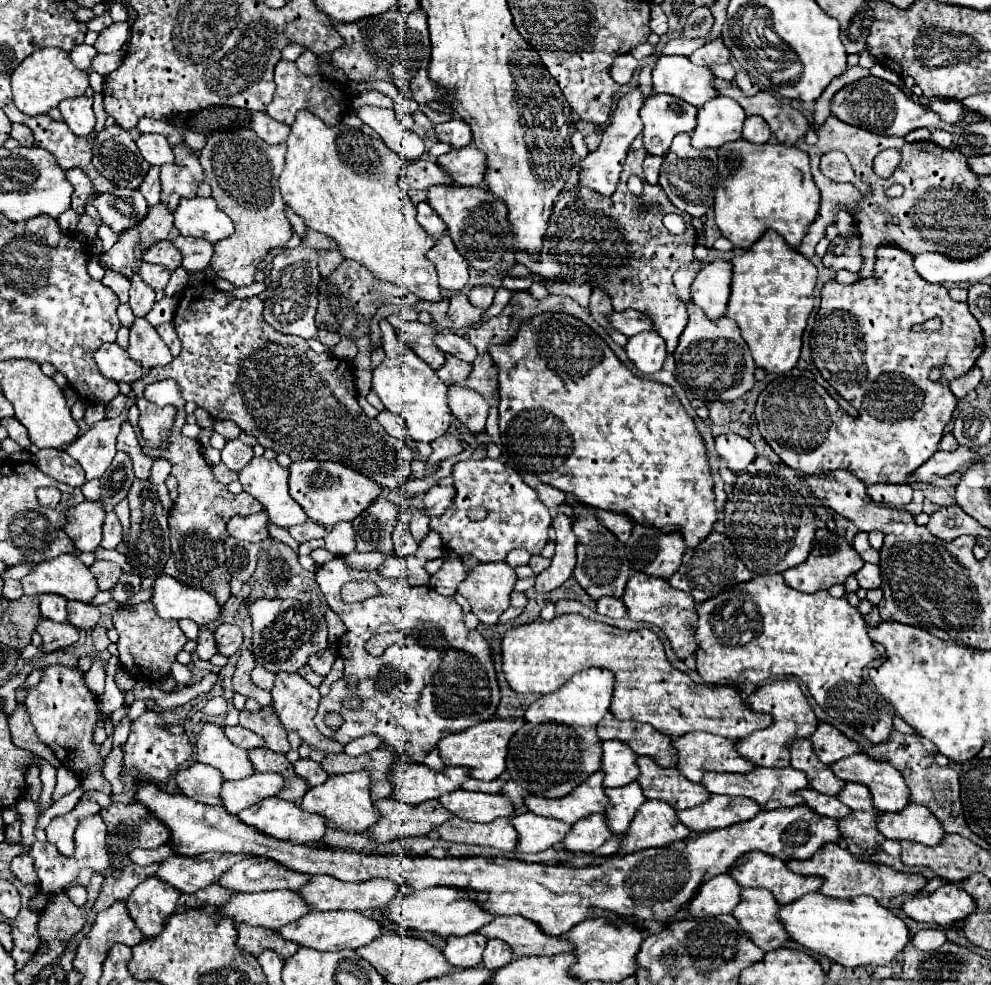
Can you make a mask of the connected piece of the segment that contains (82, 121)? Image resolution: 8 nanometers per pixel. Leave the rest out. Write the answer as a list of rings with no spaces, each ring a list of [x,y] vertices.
[[[79,96],[79,98],[71,98],[71,100],[63,100],[59,104],[59,110],[61,110],[67,126],[77,136],[87,136],[93,132],[93,126],[95,126],[93,98]]]

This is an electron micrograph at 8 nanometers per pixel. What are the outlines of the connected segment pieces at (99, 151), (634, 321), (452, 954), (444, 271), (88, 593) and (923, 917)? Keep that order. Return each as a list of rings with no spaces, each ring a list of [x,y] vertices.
[[[117,124],[95,136],[91,162],[103,178],[119,188],[139,188],[149,170],[129,132]]]
[[[633,310],[627,312],[611,312],[607,314],[609,320],[609,328],[623,332],[627,338],[643,332],[643,330],[653,330],[651,322],[647,322],[647,318],[643,318],[643,314],[635,314]]]
[[[473,932],[463,938],[447,938],[443,954],[447,962],[455,968],[475,968],[483,962],[485,946],[487,938],[483,938],[479,932]]]
[[[445,234],[439,242],[427,252],[427,258],[435,264],[439,274],[439,286],[445,290],[459,292],[465,288],[469,278],[469,264],[467,260],[455,250],[455,244]]]
[[[61,554],[55,560],[33,566],[33,570],[21,578],[21,586],[27,596],[59,594],[77,602],[91,602],[99,592],[95,576],[75,554]]]
[[[945,884],[929,896],[915,896],[903,904],[903,912],[909,918],[941,928],[963,920],[973,910],[975,900],[955,884]]]

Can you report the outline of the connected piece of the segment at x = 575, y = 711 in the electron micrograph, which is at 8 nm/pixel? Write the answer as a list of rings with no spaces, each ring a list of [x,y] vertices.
[[[591,668],[575,674],[559,690],[541,696],[525,712],[527,721],[509,742],[507,772],[529,794],[563,798],[601,766],[601,742],[595,726],[609,714],[613,674]]]

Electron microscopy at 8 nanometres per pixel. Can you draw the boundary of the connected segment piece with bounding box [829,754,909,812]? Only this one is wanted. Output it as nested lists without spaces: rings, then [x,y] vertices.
[[[853,754],[829,766],[831,772],[845,782],[859,782],[869,788],[875,810],[893,812],[907,806],[907,786],[903,776],[887,762],[875,762],[865,754]]]

